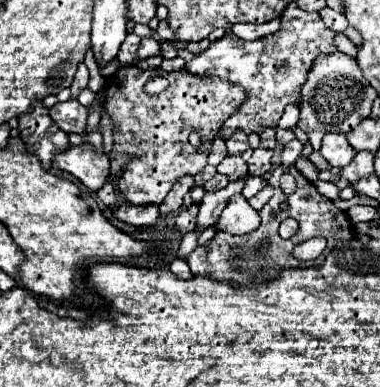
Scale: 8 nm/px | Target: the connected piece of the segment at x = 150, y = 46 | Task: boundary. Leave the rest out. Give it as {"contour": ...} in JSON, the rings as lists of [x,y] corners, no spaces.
{"contour":[[[142,39],[140,49],[138,49],[138,59],[156,57],[156,55],[160,55],[160,43],[156,39]]]}

